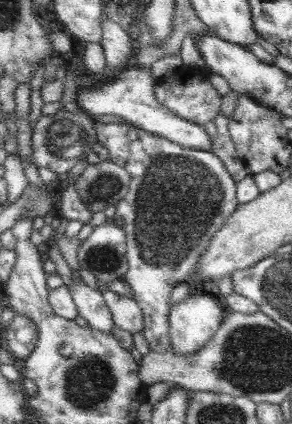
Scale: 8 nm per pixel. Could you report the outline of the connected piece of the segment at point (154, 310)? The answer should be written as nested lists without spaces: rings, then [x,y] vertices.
[[[64,109],[57,110],[52,119],[57,121],[65,121],[66,123],[76,124],[81,134],[85,134],[84,153],[86,150],[92,148],[92,146],[98,142],[108,151],[107,160],[114,164],[122,166],[128,172],[130,180],[127,193],[121,198],[121,200],[114,205],[115,211],[112,217],[112,224],[121,228],[125,234],[125,259],[127,260],[127,271],[121,276],[122,281],[126,282],[132,290],[131,299],[139,306],[142,314],[143,328],[140,336],[146,340],[148,349],[153,352],[167,352],[170,350],[170,342],[168,340],[168,314],[169,314],[169,300],[170,290],[174,288],[178,283],[188,278],[192,272],[195,272],[195,266],[198,262],[199,256],[206,250],[209,245],[210,239],[218,232],[218,229],[225,224],[226,218],[231,215],[231,212],[236,208],[238,204],[235,199],[235,182],[231,179],[231,176],[226,172],[222,161],[213,152],[204,152],[202,149],[196,148],[184,148],[180,144],[176,144],[173,141],[165,140],[156,134],[144,131],[138,128],[133,128],[126,123],[100,123],[99,121],[91,121],[89,117],[83,114],[82,111],[77,113],[70,113]]]

